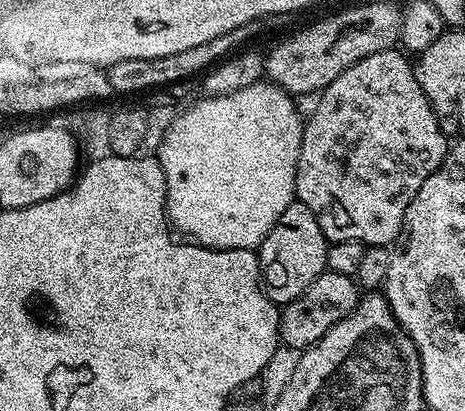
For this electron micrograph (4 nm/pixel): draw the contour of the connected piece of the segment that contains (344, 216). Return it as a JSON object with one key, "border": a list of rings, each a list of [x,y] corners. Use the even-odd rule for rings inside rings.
{"border":[[[398,47],[376,51],[376,55],[368,55],[368,59],[360,59],[360,63],[352,63],[348,71],[340,71],[340,75],[336,75],[336,79],[332,79],[332,83],[328,83],[328,87],[317,94],[316,100],[318,100],[318,106],[311,111],[310,117],[308,113],[302,126],[300,159],[296,167],[296,183],[294,184],[295,198],[301,205],[308,207],[312,215],[316,215],[316,223],[320,223],[327,242],[356,239],[362,241],[367,247],[371,245],[393,246],[401,238],[408,203],[416,199],[416,191],[424,187],[424,179],[428,179],[428,175],[432,175],[439,169],[448,152],[448,135],[440,127],[434,108],[428,103],[416,79],[411,58]]]}

